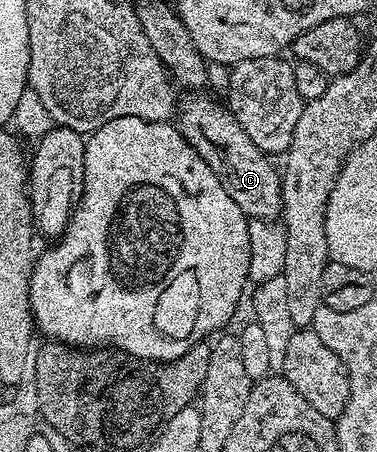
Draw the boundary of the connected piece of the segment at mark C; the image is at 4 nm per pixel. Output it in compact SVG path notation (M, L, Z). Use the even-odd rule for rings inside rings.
M207 93L192 95L195 95L192 99L187 99L184 103L182 100L181 110L177 115L178 126L186 137L187 144L211 166L213 173L221 181L221 185L225 185L225 193L229 193L229 197L233 197L233 201L237 201L237 209L241 209L241 213L245 213L248 220L278 220L283 210L283 181L280 168L276 164L274 167L270 163L272 160L269 155L249 139L249 134L245 133L245 130L242 129L228 108L218 98Z

